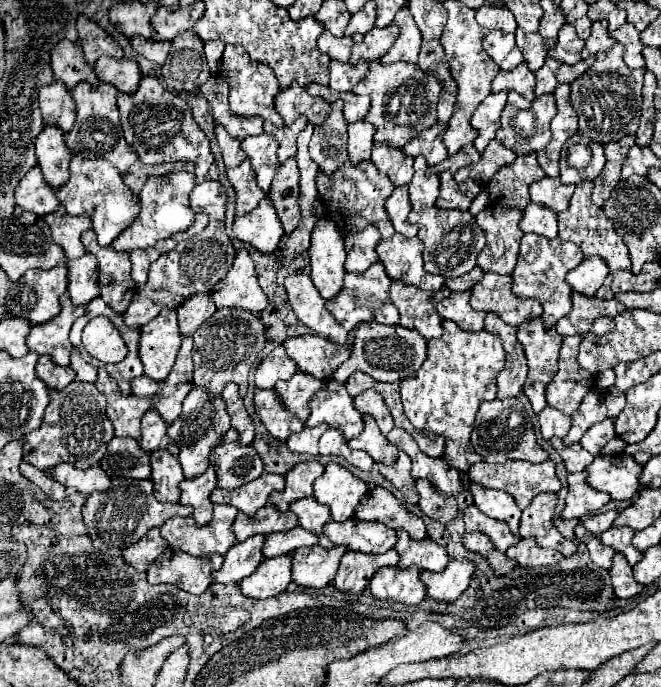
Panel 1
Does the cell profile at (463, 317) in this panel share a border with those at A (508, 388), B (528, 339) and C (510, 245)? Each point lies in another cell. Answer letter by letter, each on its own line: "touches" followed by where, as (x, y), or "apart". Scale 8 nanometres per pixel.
A: touches (484, 320)
B: apart
C: apart

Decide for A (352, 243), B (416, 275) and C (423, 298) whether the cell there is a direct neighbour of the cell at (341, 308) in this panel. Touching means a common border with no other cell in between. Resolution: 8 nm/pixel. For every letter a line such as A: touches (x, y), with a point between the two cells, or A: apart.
A: touches (362, 271)
B: touches (385, 270)
C: touches (393, 303)

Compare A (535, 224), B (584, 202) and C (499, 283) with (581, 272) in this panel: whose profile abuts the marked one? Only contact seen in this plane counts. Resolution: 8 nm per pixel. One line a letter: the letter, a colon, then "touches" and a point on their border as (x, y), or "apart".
A: apart
B: touches (600, 258)
C: apart

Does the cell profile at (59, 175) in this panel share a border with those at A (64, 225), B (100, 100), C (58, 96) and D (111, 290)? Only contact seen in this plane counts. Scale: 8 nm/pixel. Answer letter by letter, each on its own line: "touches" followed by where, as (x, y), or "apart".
A: apart
B: touches (66, 146)
C: touches (56, 127)
D: apart

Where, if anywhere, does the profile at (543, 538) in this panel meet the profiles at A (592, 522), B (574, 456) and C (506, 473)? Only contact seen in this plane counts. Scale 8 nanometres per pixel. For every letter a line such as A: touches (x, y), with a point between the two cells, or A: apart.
A: apart
B: apart
C: touches (537, 495)

